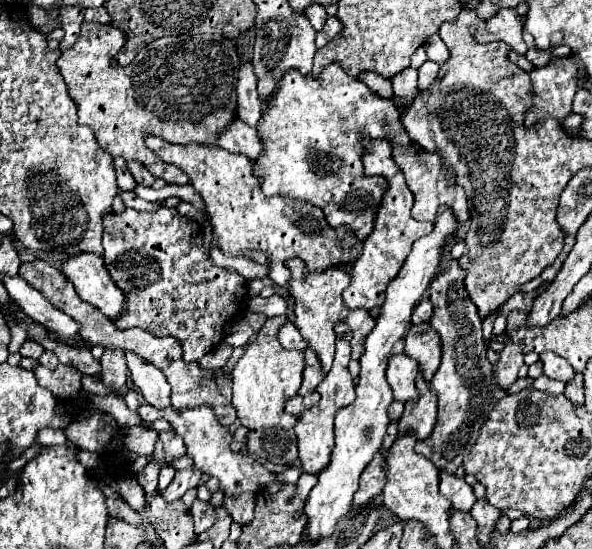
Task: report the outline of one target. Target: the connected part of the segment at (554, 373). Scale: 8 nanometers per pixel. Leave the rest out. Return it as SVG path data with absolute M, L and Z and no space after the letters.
M543 353L543 355L539 355L541 357L541 361L543 361L543 373L547 375L547 377L551 377L551 379L559 379L559 381L563 381L563 383L567 383L567 381L571 381L573 379L573 375L575 375L575 371L573 371L573 367L563 359L563 357L559 357L559 355L555 355L555 353Z

